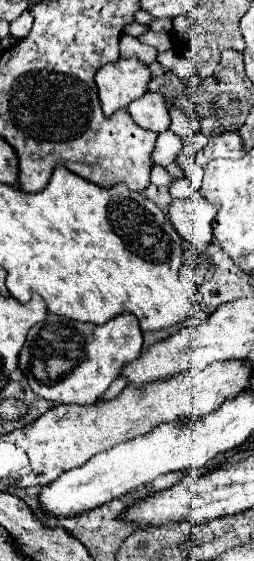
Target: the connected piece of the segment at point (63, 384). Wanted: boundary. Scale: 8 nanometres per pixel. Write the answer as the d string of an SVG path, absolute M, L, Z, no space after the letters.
M55 314L35 324L19 352L19 370L27 372L31 390L55 404L93 404L109 384L121 374L123 366L137 360L143 346L143 332L133 314L121 314L103 326L73 322Z

